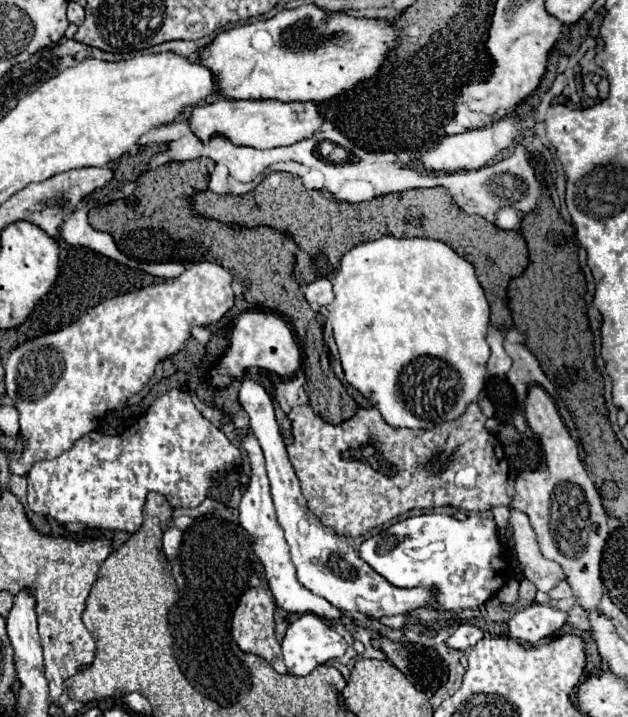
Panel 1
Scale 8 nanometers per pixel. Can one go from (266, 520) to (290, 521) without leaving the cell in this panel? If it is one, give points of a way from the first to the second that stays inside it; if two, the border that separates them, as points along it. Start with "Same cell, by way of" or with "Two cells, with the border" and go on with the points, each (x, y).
Two cells, with the border (258, 441), (264, 453), (266, 472), (278, 522), (284, 529), (290, 556), (296, 567), (297, 581), (304, 588), (319, 596)

